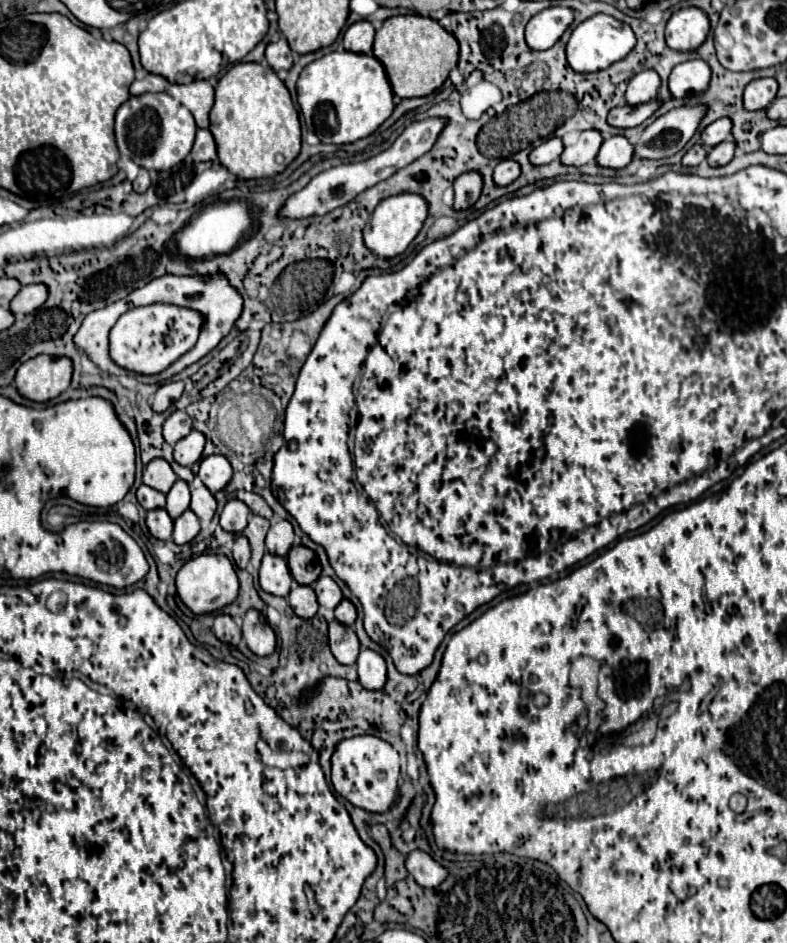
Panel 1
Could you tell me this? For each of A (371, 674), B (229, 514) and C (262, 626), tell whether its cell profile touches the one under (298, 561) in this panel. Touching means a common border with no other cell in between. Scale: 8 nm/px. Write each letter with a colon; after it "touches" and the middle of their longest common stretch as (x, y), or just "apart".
A: apart
B: apart
C: apart

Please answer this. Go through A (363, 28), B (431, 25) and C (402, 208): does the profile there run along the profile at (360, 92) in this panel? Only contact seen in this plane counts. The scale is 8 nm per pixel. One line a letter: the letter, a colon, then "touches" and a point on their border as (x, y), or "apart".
A: touches (356, 52)
B: touches (385, 75)
C: apart

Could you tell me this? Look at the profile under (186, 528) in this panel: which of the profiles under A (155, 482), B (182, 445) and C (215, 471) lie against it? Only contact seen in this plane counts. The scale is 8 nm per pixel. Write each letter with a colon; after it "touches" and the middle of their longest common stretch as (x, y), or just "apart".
A: apart
B: apart
C: apart

